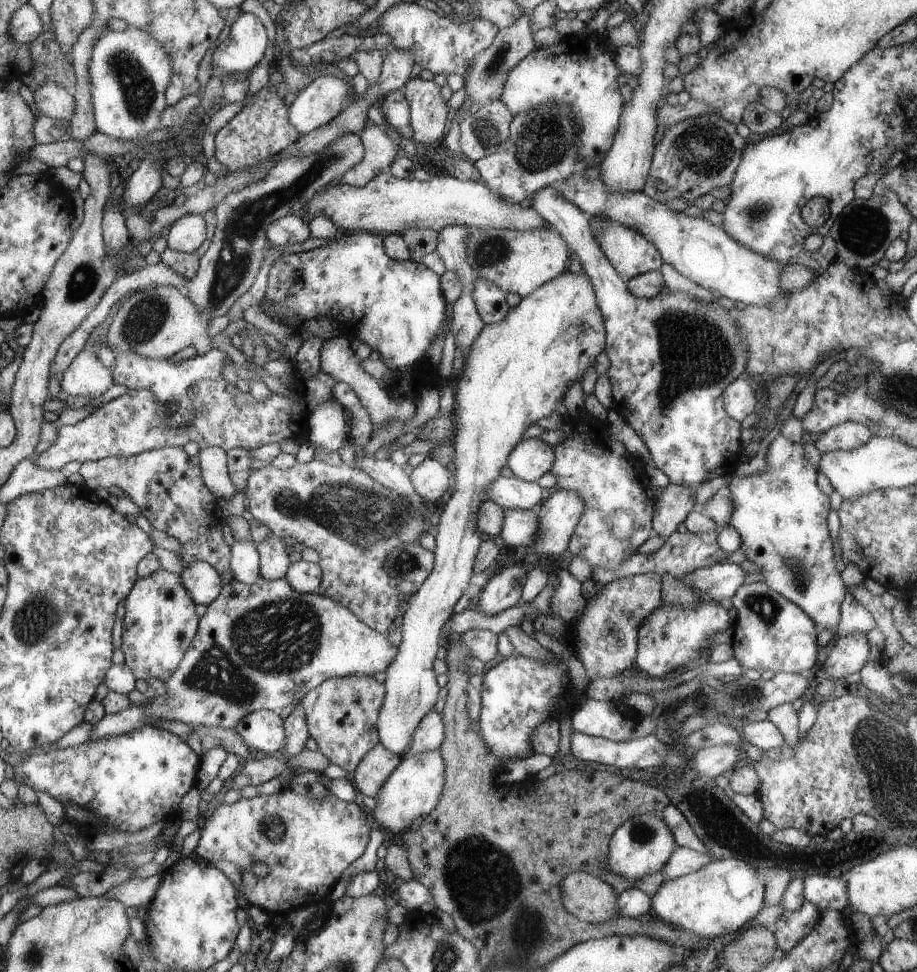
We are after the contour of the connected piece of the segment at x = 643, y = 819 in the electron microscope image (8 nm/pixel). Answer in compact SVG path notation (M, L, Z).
M660 812L644 813L624 821L609 840L608 868L610 872L629 879L658 872L676 850L674 835Z

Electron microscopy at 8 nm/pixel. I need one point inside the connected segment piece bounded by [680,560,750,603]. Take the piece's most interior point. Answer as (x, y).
(721, 580)

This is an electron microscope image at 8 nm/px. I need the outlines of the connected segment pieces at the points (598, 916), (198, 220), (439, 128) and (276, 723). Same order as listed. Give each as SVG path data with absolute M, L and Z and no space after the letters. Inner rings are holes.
M574 871L564 877L561 897L565 908L581 921L602 923L619 916L616 892L600 877Z
M187 214L168 229L167 247L181 253L194 253L206 240L206 221L202 215Z
M415 77L402 87L409 102L409 123L413 140L417 144L433 145L447 133L452 112L440 95L440 87L434 81Z
M260 709L246 715L237 724L236 731L248 748L256 748L260 756L283 752L287 743L285 721L277 711Z

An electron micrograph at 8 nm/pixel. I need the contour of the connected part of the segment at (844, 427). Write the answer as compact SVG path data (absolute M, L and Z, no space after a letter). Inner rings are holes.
M846 421L813 437L813 443L823 453L830 451L853 451L866 444L873 434L867 426Z

